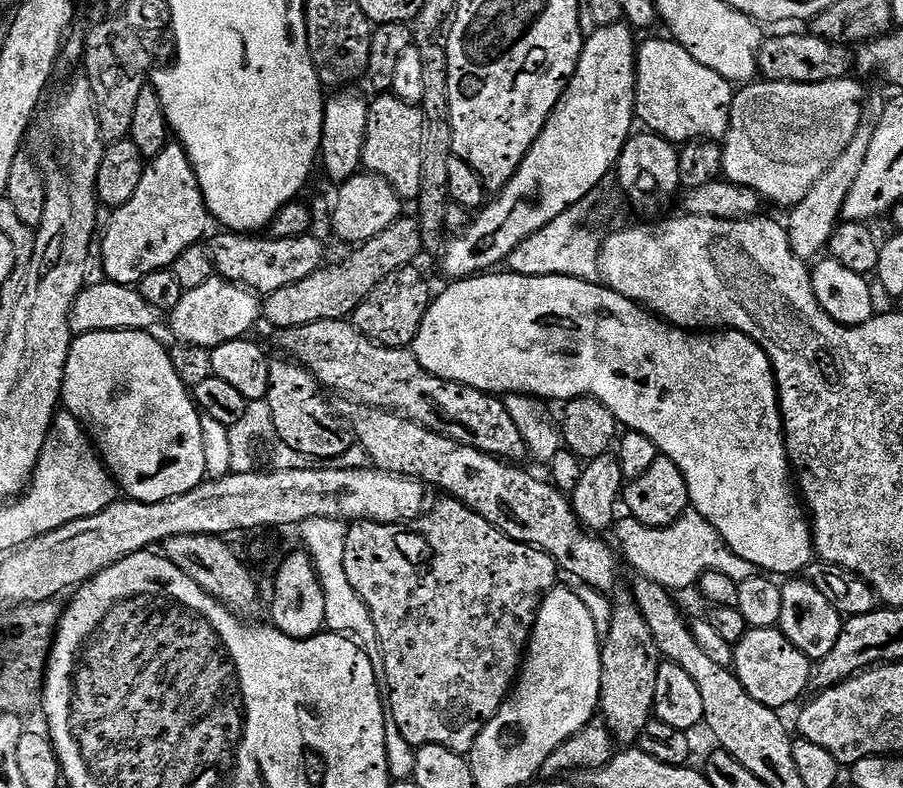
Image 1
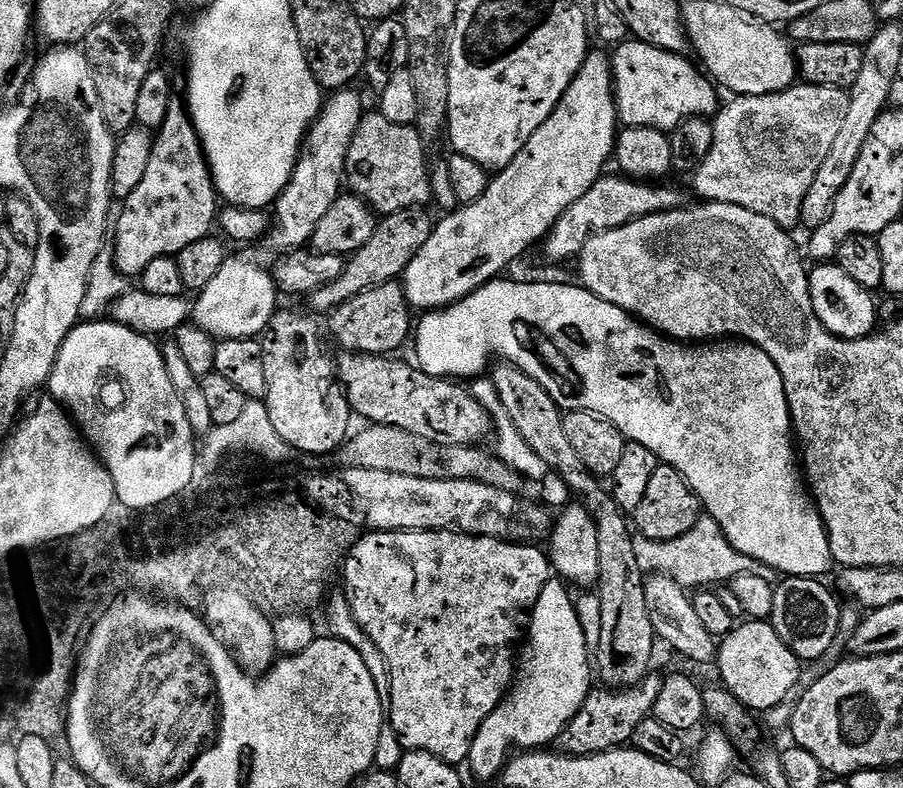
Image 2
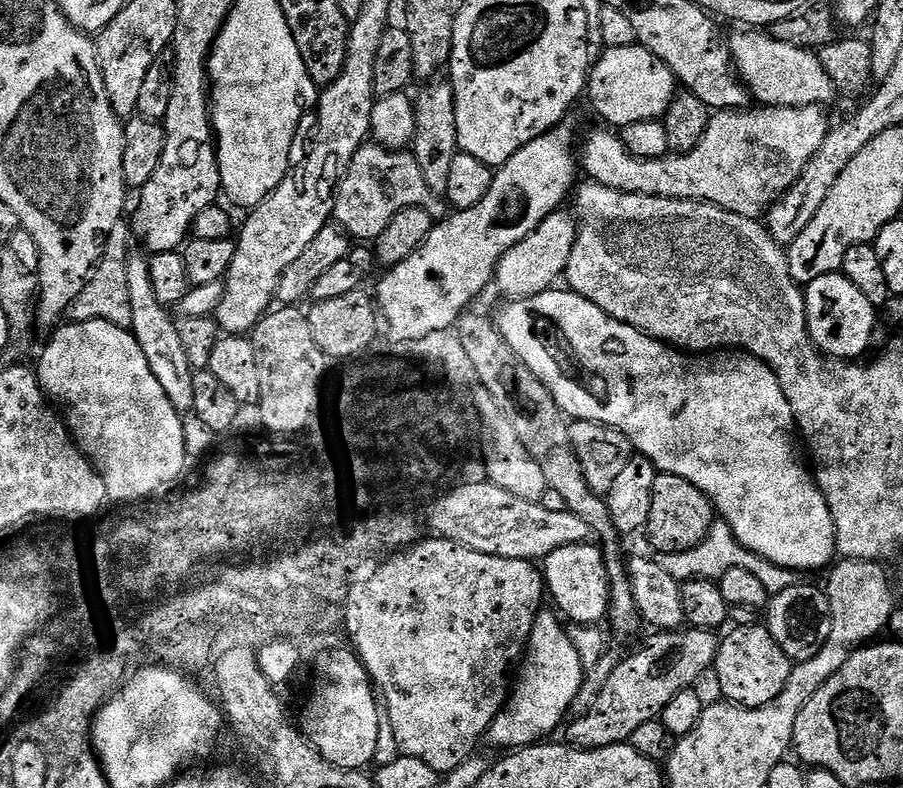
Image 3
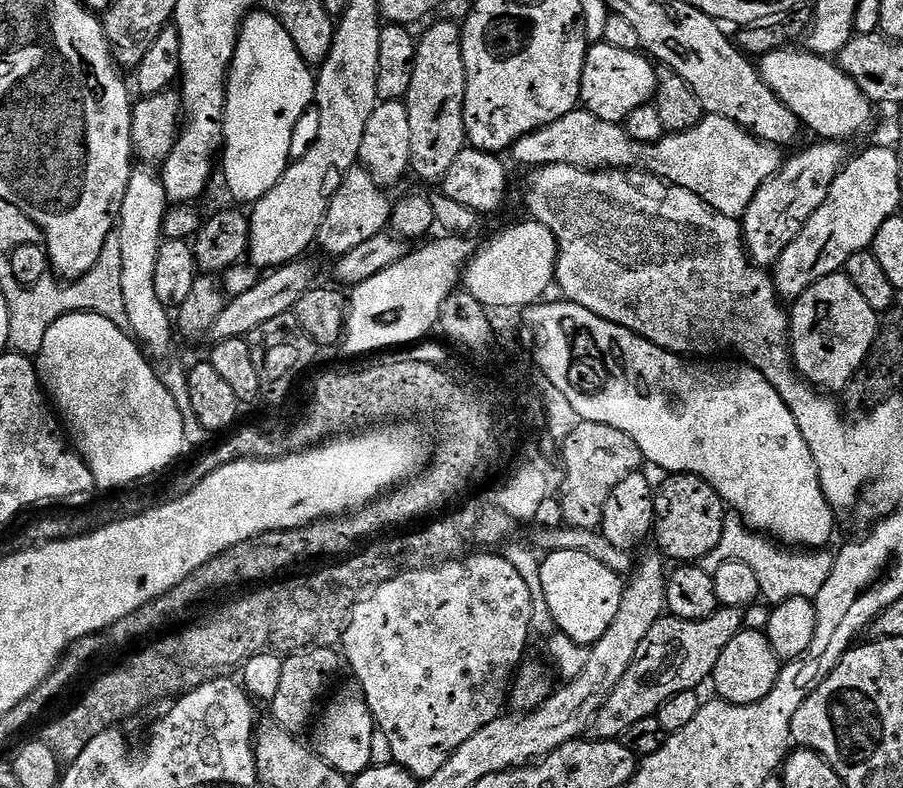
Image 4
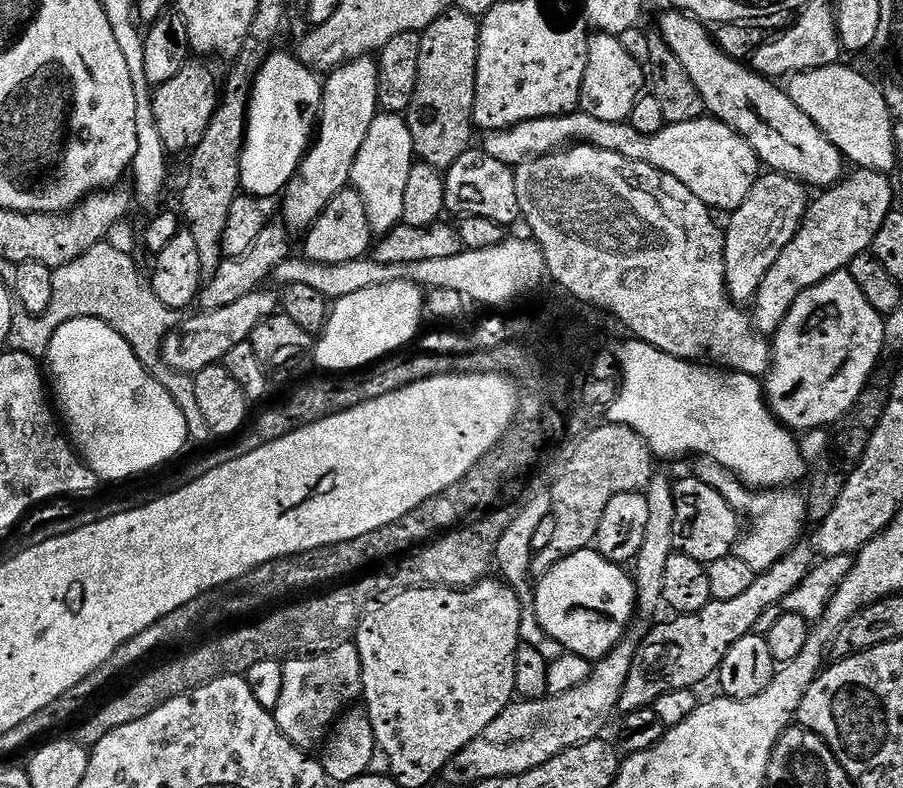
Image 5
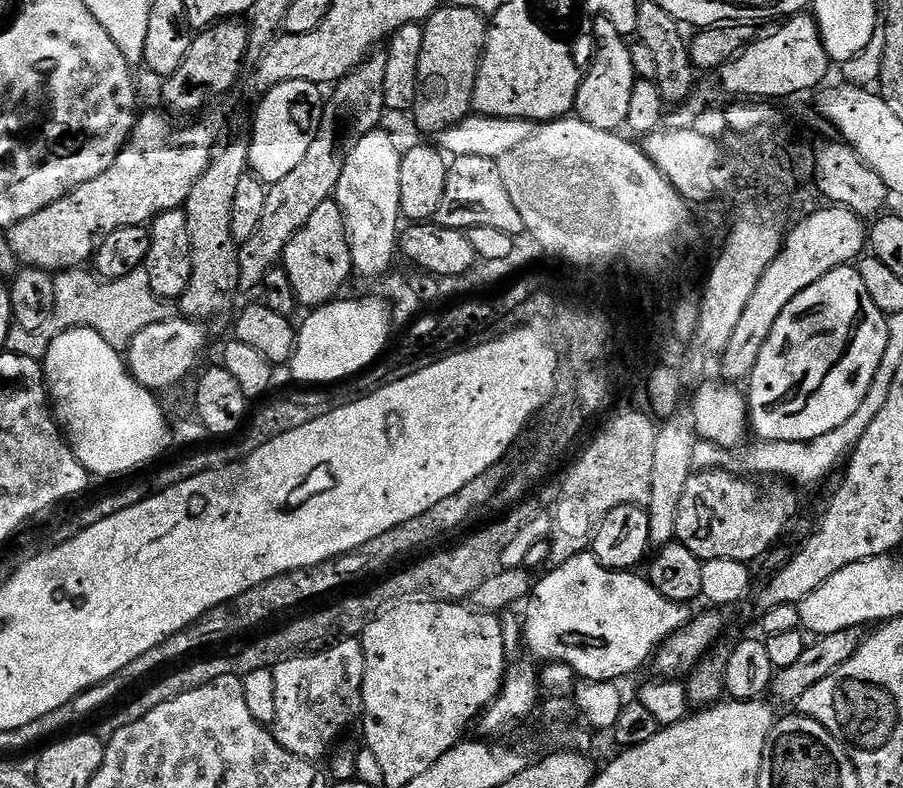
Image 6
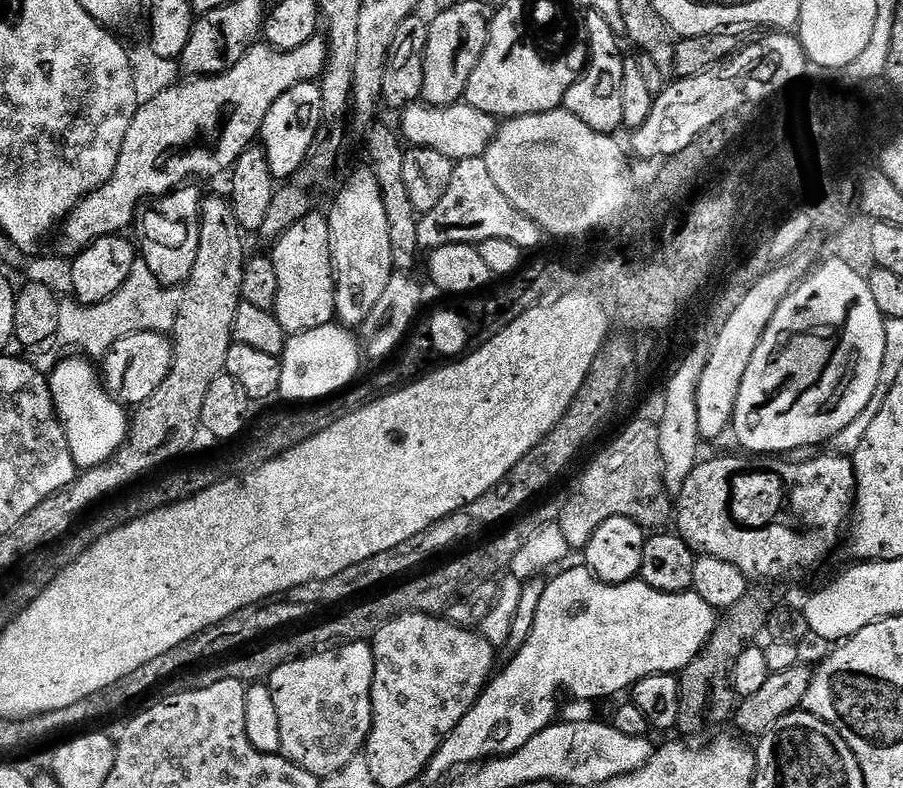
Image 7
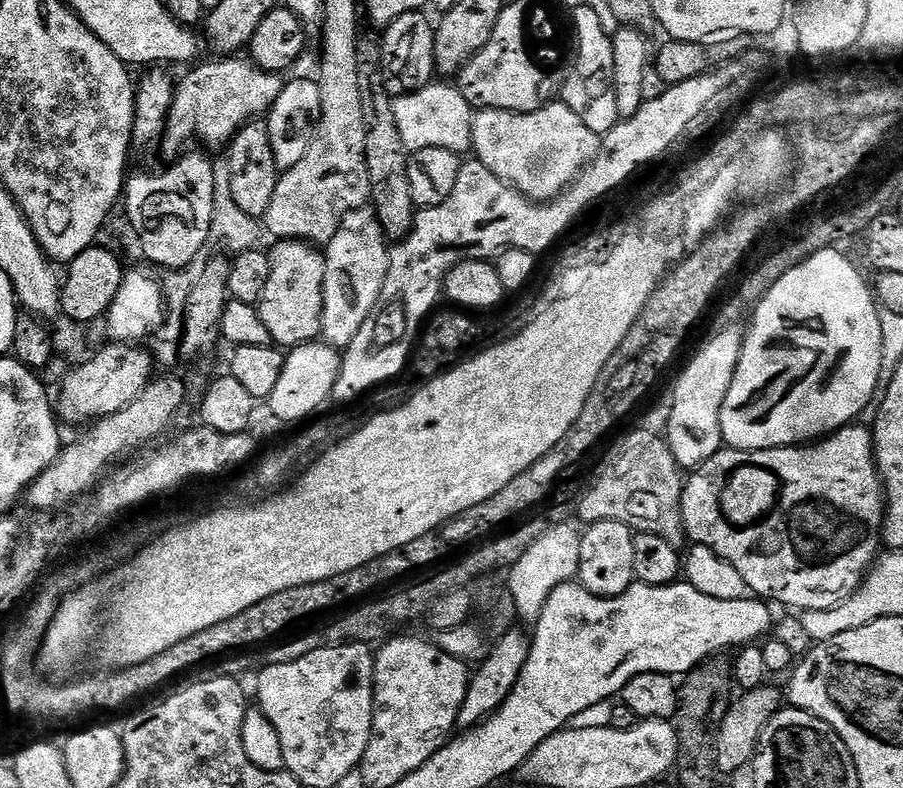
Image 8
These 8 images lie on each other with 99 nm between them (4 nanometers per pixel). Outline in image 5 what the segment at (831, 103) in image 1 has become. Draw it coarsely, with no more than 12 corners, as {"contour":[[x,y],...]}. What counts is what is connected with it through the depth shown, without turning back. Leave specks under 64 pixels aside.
{"contour":[[577,110],[489,132],[509,166],[589,144],[678,178],[736,212],[762,174],[750,142],[715,118],[638,134]]}

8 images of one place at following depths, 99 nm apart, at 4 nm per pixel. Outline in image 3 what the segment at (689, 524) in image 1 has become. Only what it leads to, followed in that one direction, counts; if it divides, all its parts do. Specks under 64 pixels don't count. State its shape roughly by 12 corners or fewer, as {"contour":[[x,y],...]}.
{"contour":[[713,521],[700,544],[665,553],[678,583],[719,581],[727,570],[749,570],[770,596],[798,580],[734,538]]}

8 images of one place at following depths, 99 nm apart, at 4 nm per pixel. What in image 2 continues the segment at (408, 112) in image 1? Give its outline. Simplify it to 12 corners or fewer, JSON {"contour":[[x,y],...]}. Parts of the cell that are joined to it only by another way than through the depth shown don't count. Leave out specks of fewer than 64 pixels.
{"contour":[[365,111],[347,191],[381,217],[431,205],[424,139]]}

